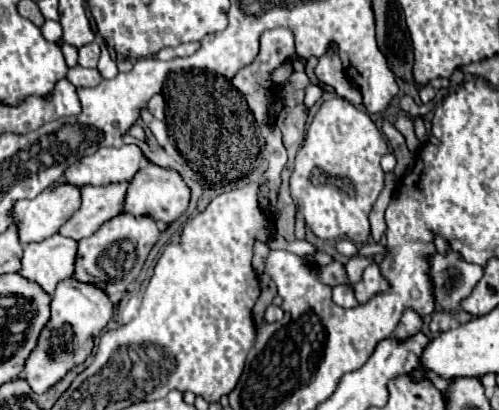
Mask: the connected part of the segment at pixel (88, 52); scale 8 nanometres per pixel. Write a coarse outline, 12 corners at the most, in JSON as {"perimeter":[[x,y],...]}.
{"perimeter":[[96,42],[78,48],[78,64],[96,68],[100,46]]}

